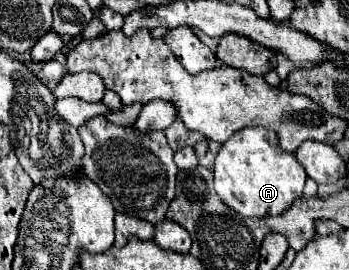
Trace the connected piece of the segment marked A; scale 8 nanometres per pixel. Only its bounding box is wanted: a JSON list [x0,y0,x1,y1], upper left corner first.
[215,128,307,216]

